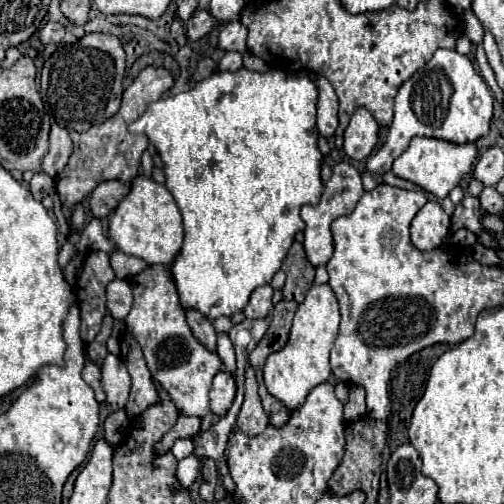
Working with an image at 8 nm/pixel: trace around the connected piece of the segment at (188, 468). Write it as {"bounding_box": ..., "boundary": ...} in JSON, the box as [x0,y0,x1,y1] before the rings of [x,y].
{"bounding_box":[176,455,200,487],"boundary":[[[190,455],[190,457],[182,459],[182,461],[178,461],[176,477],[184,487],[190,487],[192,483],[196,483],[198,473],[200,473],[200,461],[198,461],[196,455]]]}

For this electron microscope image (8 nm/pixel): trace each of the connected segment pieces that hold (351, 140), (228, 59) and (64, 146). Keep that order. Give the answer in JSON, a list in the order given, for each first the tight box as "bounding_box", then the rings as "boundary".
[{"bounding_box":[344,107,378,159],"boundary":[[[360,107],[352,115],[346,131],[344,131],[344,153],[354,159],[366,159],[378,143],[378,123],[370,115],[368,109]]]},{"bounding_box":[218,51,242,71],"boundary":[[[226,51],[218,63],[220,71],[238,71],[242,67],[242,55],[238,51]]]},{"bounding_box":[42,123,72,177],"boundary":[[[54,123],[50,129],[50,149],[42,161],[42,171],[48,173],[50,177],[56,177],[64,169],[70,153],[72,153],[72,139],[68,131]]]}]

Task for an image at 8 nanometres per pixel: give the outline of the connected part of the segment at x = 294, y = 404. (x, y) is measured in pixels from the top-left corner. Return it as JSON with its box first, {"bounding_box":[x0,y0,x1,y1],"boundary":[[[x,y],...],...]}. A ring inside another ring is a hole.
{"bounding_box":[264,285,340,411],"boundary":[[[314,285],[308,291],[304,303],[300,303],[296,309],[288,343],[278,353],[272,353],[266,359],[264,385],[268,393],[282,401],[290,411],[296,411],[306,401],[308,393],[330,377],[328,353],[336,341],[338,323],[340,313],[334,291],[328,285]]]}

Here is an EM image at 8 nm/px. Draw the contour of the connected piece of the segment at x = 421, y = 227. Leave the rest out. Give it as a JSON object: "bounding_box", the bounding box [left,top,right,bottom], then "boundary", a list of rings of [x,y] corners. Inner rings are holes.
{"bounding_box":[410,201,450,251],"boundary":[[[428,201],[412,219],[410,239],[412,245],[420,251],[432,251],[446,237],[450,227],[450,217],[442,211],[438,203]]]}

